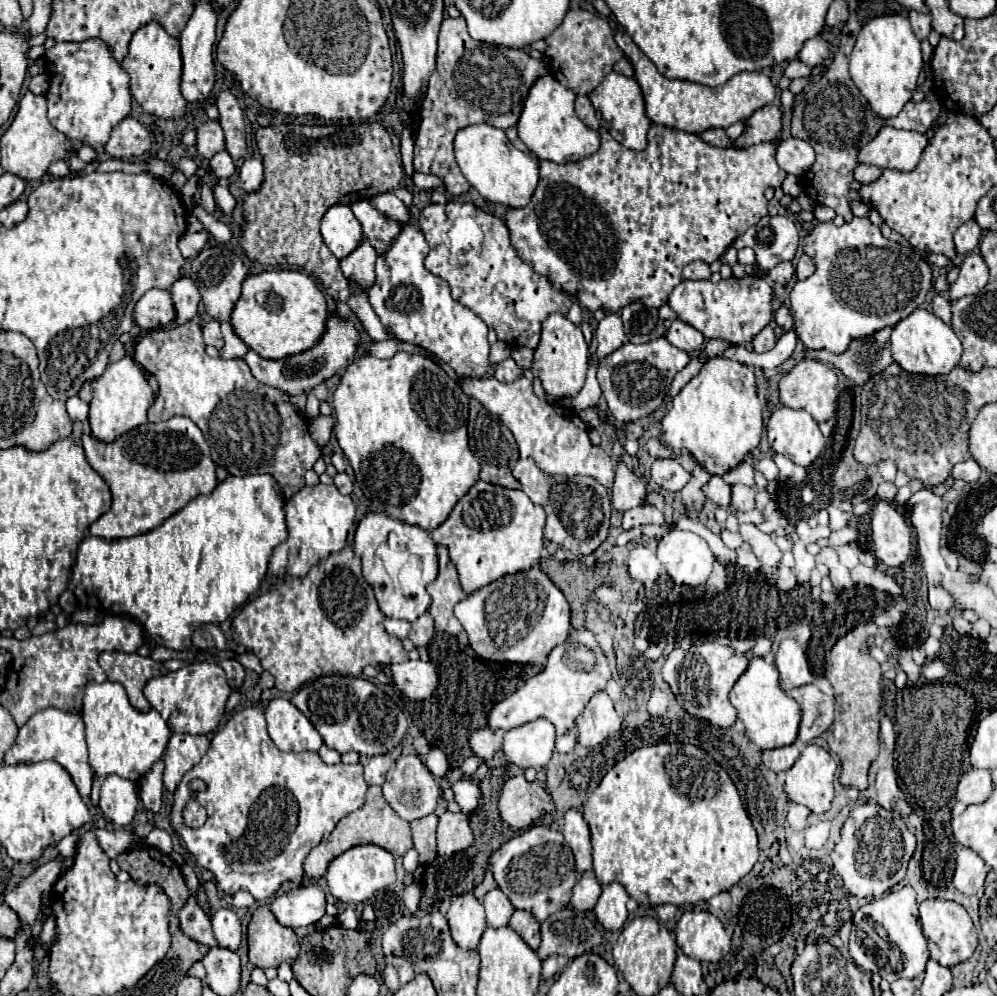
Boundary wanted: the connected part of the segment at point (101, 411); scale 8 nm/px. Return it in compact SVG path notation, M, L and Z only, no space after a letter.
M122 357L116 363L108 363L108 369L92 381L92 401L90 401L90 427L92 435L100 441L114 441L122 433L148 421L146 413L152 405L152 387L146 381L142 367L132 357Z

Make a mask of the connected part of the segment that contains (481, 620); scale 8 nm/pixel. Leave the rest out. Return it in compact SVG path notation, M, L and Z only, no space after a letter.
M540 567L504 575L484 585L460 601L454 615L466 629L470 647L490 661L544 665L548 653L564 643L570 631L568 601Z

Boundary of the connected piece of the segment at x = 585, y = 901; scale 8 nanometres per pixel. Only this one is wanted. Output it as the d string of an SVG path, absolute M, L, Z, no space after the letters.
M584 871L572 889L572 905L576 911L590 911L600 897L600 883L594 871Z

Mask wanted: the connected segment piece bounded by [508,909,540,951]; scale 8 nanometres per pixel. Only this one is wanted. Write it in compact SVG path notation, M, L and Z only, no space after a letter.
M516 909L508 925L510 925L534 951L540 947L540 923L532 917L532 913L524 913L524 911Z

